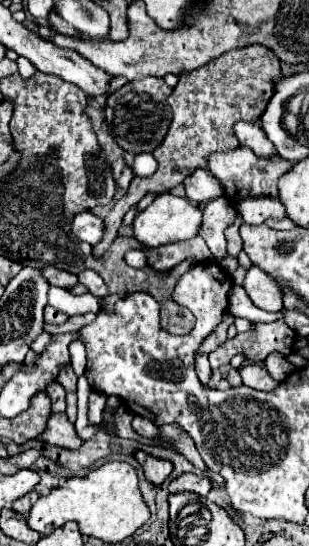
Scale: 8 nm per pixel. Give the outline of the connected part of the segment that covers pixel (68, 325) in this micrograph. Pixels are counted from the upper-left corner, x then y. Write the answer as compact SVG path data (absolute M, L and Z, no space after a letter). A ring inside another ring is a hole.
M86 313L84 315L73 316L64 324L57 326L54 324L45 323L44 331L51 334L72 333L76 332L85 325L92 323L96 318L95 313Z

